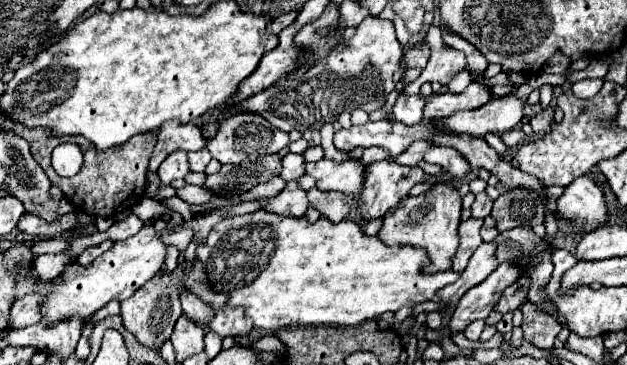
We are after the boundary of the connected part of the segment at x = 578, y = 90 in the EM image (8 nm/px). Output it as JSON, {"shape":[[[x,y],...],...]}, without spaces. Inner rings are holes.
{"shape":[[[587,79],[587,81],[577,81],[577,83],[573,83],[571,91],[573,91],[575,97],[589,99],[589,97],[593,97],[593,95],[601,89],[603,83],[605,83],[605,79]]]}

